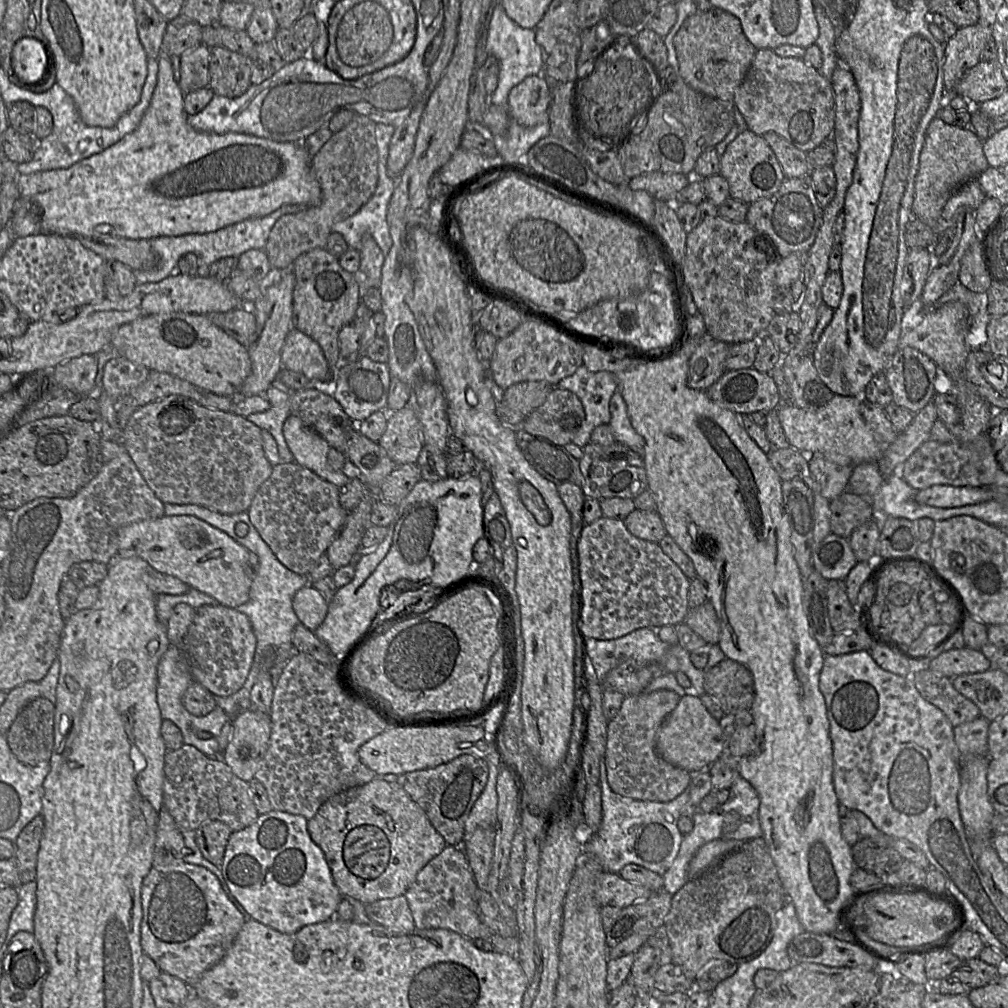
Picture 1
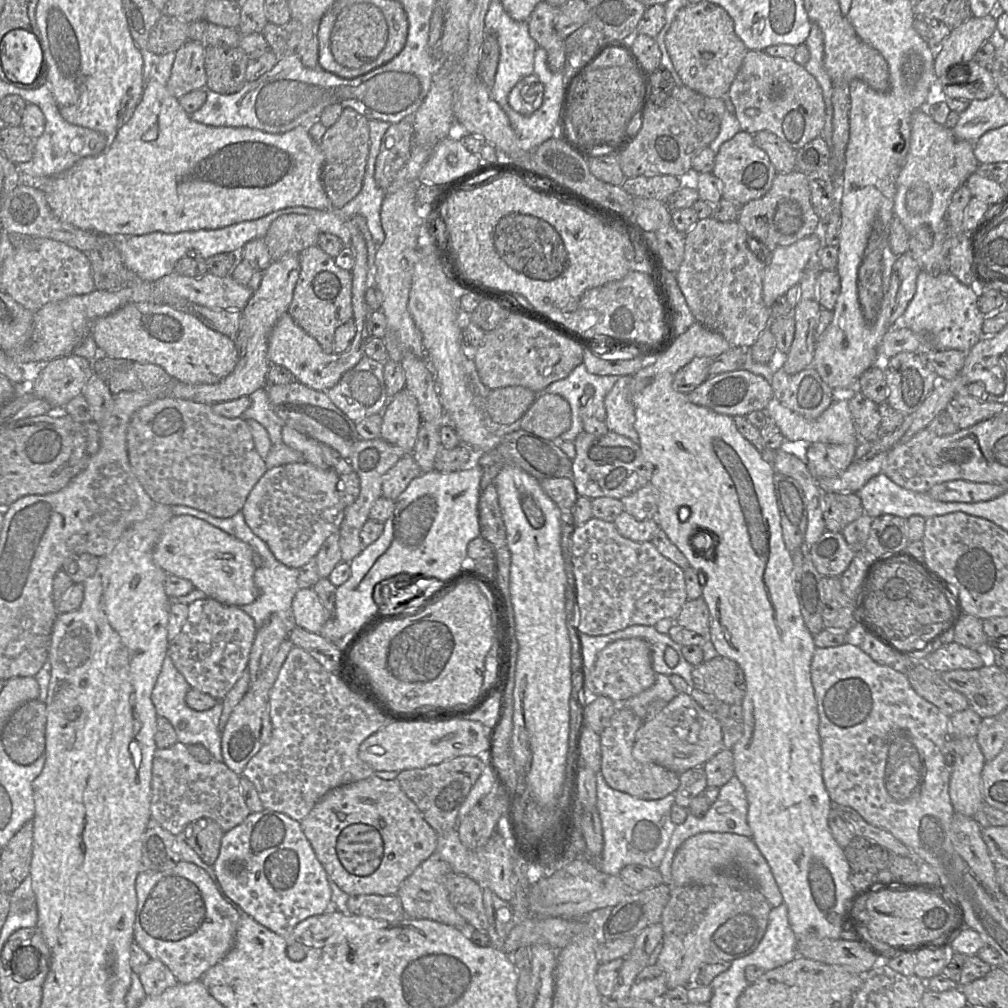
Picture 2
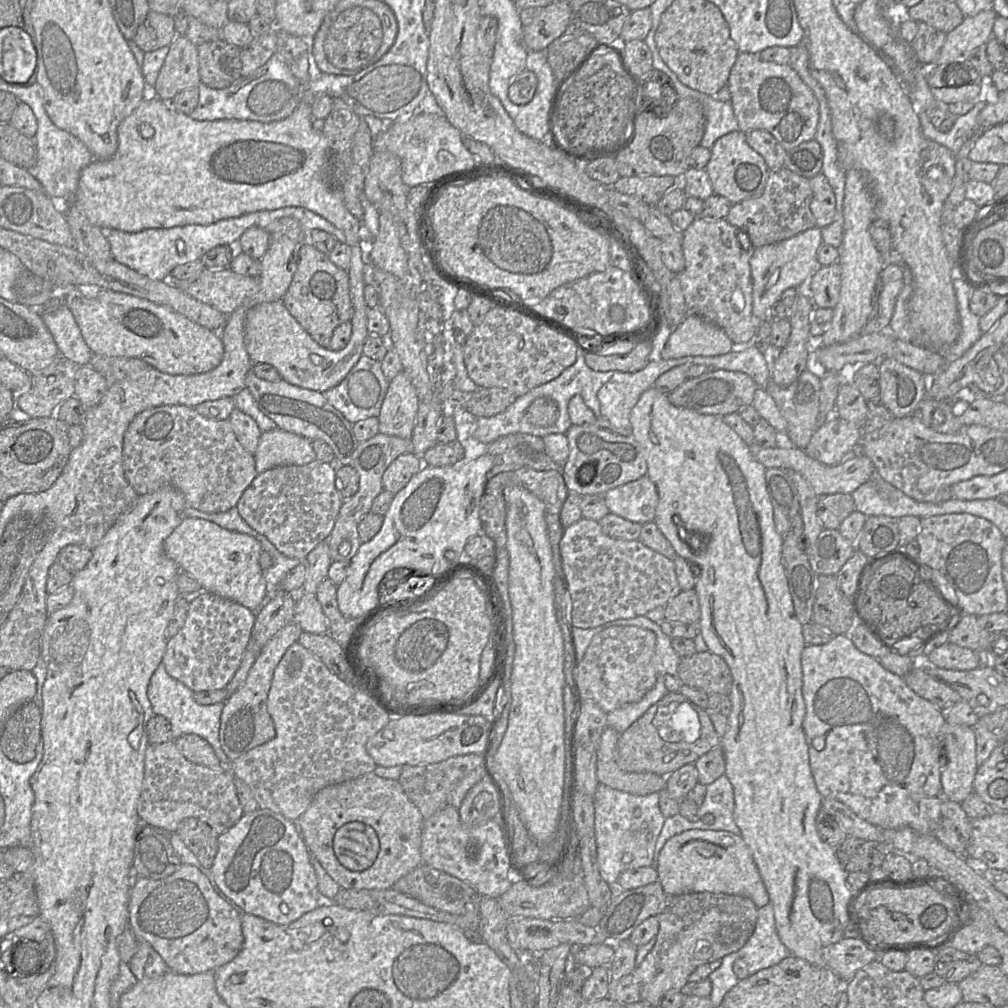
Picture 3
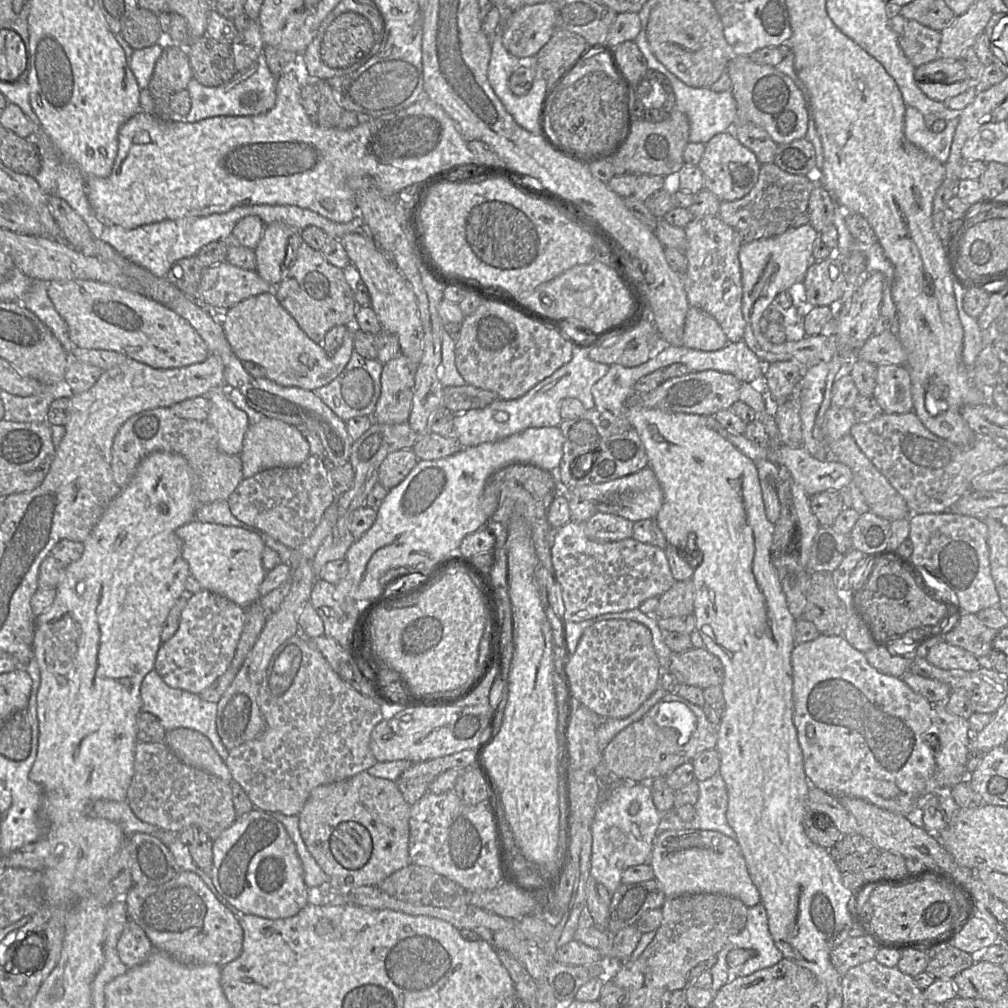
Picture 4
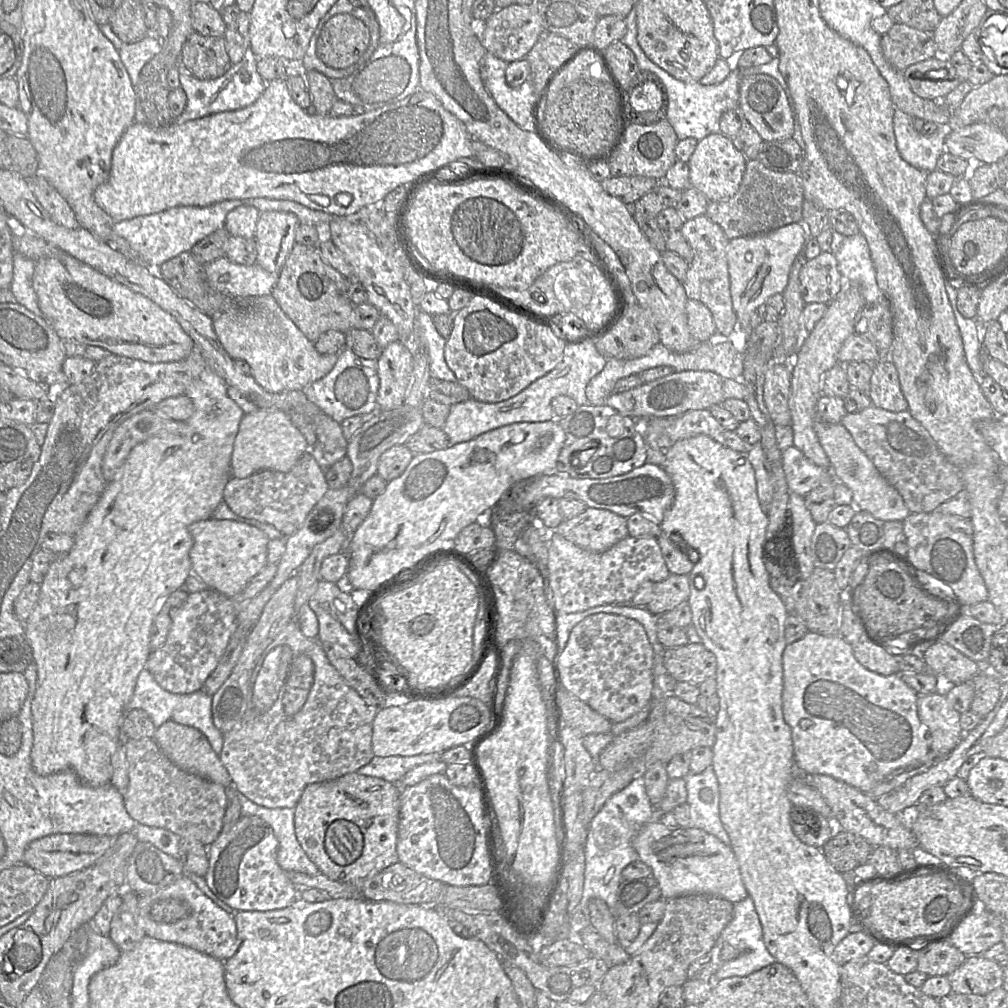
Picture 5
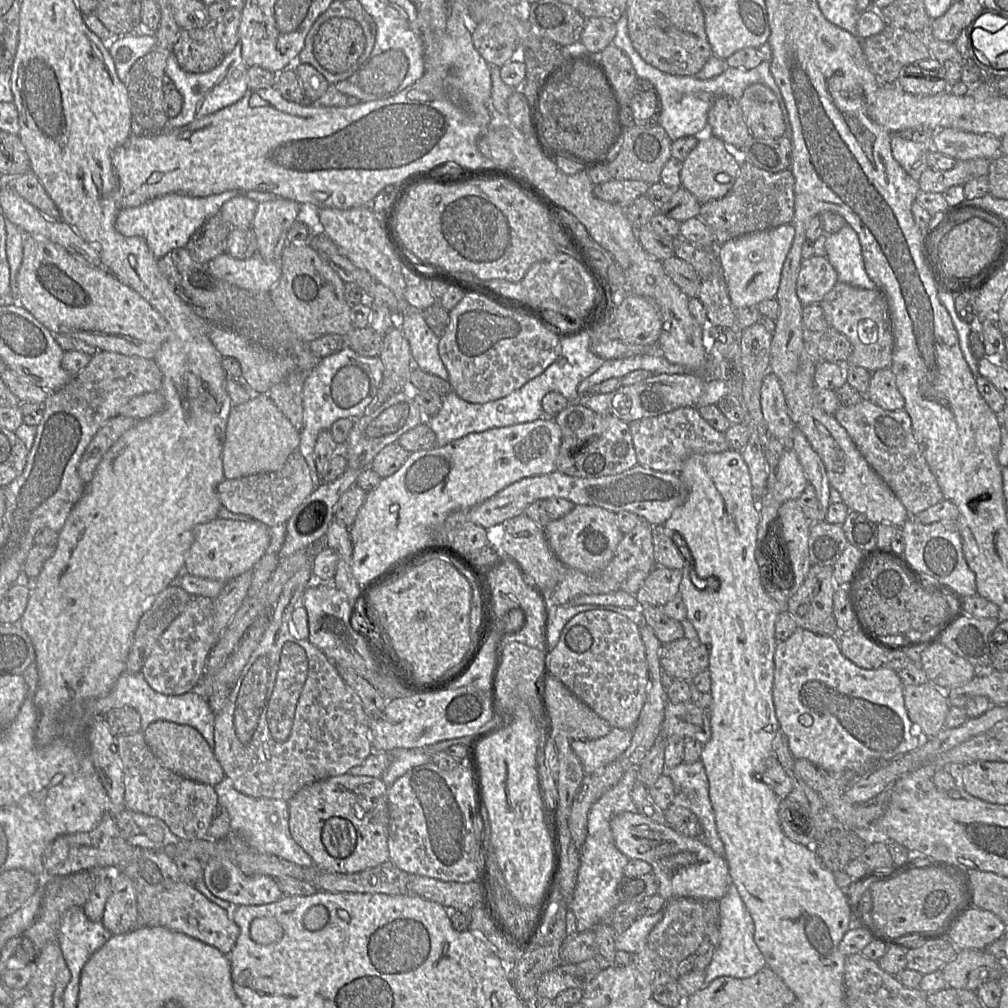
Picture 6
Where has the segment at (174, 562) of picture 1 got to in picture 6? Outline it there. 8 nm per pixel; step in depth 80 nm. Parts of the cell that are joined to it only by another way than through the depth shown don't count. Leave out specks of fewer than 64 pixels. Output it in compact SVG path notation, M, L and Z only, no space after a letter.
M217 518L193 529L194 542L185 567L191 575L229 582L251 570L264 556L270 543L270 527L259 520L239 521Z

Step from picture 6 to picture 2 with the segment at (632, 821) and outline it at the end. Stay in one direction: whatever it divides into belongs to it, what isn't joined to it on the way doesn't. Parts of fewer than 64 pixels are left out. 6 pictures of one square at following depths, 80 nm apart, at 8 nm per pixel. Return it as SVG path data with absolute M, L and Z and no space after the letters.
M707 832L685 840L677 850L672 866L672 885L711 884L719 874L734 873L751 882L771 907L783 903L781 892L766 860L752 838L730 833Z

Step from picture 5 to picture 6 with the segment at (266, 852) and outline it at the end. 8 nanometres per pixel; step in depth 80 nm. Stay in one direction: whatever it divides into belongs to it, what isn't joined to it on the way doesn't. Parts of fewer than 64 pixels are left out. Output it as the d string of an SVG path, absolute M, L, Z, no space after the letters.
M228 856L203 861L202 881L217 898L239 905L263 905L283 897L276 879L268 875L246 875Z

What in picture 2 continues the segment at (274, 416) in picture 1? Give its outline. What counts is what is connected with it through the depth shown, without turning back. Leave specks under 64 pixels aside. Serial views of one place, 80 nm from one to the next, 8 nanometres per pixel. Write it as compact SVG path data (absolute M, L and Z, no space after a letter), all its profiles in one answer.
M266 387L260 388L250 394L251 405L240 416L246 420L254 420L261 424L267 431L272 445L282 444L282 427L284 422L273 411Z

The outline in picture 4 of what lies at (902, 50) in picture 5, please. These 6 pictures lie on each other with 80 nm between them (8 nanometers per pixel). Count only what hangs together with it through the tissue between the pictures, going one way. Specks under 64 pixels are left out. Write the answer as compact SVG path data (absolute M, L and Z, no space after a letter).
M915 20L908 21L903 33L899 35L899 45L915 67L937 59L940 43L940 31Z

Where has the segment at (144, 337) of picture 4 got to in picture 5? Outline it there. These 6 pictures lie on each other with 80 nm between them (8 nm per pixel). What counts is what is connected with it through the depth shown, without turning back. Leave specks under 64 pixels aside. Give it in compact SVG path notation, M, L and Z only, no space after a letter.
M68 253L39 259L33 288L43 317L61 340L98 346L150 363L181 361L195 349L192 338L171 314Z

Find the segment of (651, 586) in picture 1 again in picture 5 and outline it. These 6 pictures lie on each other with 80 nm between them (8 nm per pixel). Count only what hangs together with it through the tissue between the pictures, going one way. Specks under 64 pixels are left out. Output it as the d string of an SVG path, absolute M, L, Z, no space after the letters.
M550 531L548 551L545 580L555 617L557 614L583 612L596 606L630 602L644 582L662 582L670 575L657 538L653 537L628 536L604 552L593 553Z

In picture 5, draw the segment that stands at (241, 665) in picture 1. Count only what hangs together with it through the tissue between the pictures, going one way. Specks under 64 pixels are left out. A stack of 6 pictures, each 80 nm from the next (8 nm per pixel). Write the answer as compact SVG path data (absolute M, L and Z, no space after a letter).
M206 589L189 594L179 609L172 610L171 618L173 622L166 642L151 652L145 668L164 690L175 694L191 694L203 688L236 632L236 606L234 600L227 596Z

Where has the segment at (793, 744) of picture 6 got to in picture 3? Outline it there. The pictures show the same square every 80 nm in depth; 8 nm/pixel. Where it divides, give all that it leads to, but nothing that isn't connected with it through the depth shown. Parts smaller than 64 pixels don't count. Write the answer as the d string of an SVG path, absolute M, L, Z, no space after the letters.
M835 635L831 641L823 645L806 645L801 654L801 664L803 674L802 695L806 705L806 714L802 726L808 745L811 772L821 796L845 804L858 817L881 830L909 827L920 834L934 834L939 826L941 804L947 799L941 785L942 762L944 760L944 756L940 759L943 753L942 727L946 723L941 709L918 696L906 684L904 677L886 670L877 659L858 650L849 635Z

